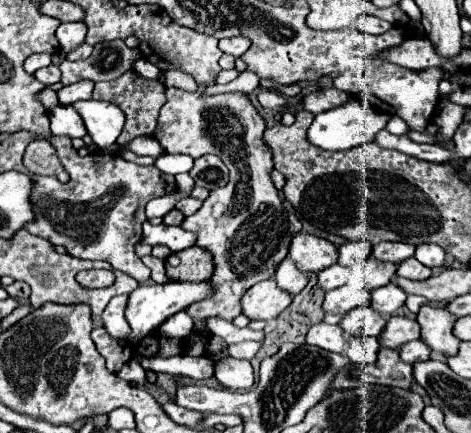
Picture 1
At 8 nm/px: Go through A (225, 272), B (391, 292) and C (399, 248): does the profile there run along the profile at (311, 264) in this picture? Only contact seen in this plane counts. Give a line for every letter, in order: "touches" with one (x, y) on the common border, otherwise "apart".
A: touches (290, 244)
B: apart
C: apart

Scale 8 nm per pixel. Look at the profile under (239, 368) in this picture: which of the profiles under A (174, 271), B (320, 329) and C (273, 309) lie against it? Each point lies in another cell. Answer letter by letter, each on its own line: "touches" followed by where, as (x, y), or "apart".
A: apart
B: apart
C: apart

